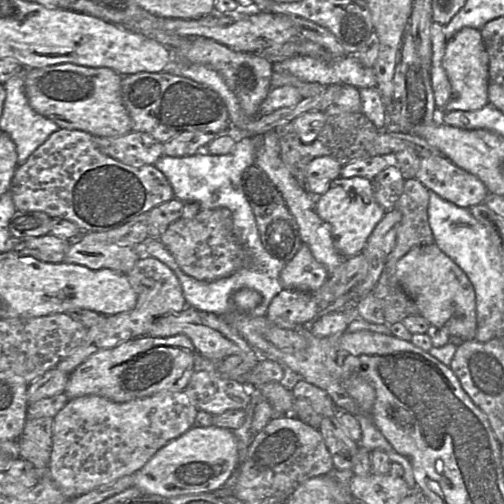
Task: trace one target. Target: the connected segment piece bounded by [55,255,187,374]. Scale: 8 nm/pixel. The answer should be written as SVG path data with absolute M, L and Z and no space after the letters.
M142 255L142 257L135 263L134 267L126 274L128 280L133 287L137 302L130 311L120 313L112 316L103 316L101 320L93 327L89 328L85 338L81 343L65 358L63 358L55 367L67 374L71 374L78 366L80 366L86 359L97 351L113 348L120 343L147 336L151 326L161 317L170 313L179 313L187 305L182 293L182 288L178 277L167 265L154 257Z

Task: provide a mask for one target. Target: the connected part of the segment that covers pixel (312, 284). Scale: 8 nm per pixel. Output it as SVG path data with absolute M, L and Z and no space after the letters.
M301 244L294 257L282 269L279 279L283 289L315 293L326 282L329 275L306 244Z

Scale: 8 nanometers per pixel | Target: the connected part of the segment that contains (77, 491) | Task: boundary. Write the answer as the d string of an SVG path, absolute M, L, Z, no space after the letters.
M163 391L122 403L98 395L72 398L54 417L48 476L65 496L74 498L122 476L134 475L158 450L191 429L198 411L185 391Z

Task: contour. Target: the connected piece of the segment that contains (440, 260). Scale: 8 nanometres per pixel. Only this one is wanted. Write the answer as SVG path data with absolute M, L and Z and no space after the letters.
M435 243L414 247L399 259L396 278L416 304L418 314L430 325L445 328L450 336L462 340L475 339L477 315L474 287L462 269Z

